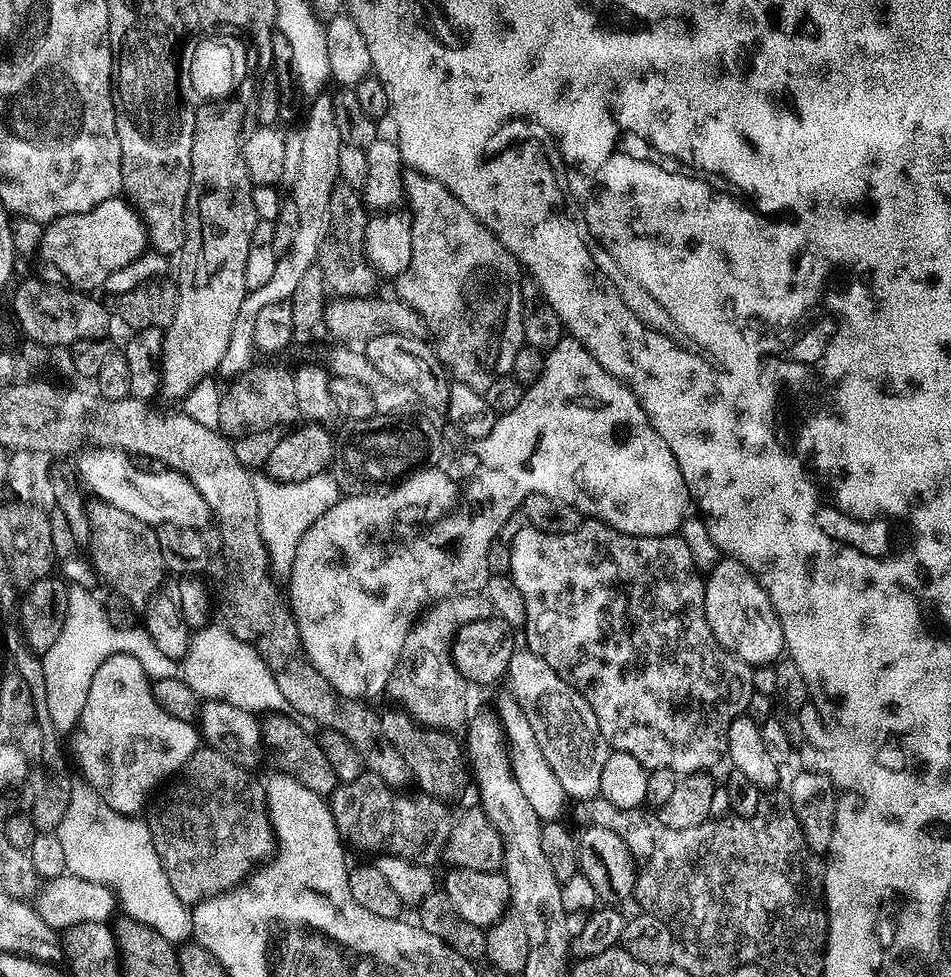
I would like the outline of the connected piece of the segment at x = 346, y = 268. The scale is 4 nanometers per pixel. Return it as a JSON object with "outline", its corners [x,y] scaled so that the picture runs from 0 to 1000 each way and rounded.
{"outline":[[[355,186],[347,194],[347,233],[339,244],[332,261],[332,270],[339,276],[346,296],[356,304],[390,304],[396,297],[397,280],[392,277],[383,259],[383,241],[388,218],[380,198],[367,188]]]}

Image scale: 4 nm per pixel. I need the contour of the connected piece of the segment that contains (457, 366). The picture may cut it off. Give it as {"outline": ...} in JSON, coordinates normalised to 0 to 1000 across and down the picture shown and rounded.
{"outline":[[[426,175],[424,204],[427,209],[429,205],[427,213],[433,222],[433,255],[431,256],[431,272],[427,272],[427,276],[422,282],[415,284],[415,302],[431,312],[446,328],[449,339],[456,349],[458,363],[462,364],[463,369],[467,372],[467,376],[471,378],[472,382],[483,392],[494,395],[499,401],[509,401],[522,388],[537,382],[545,358],[552,355],[551,335],[549,334],[551,314],[547,304],[547,289],[549,286],[547,269],[538,263],[536,256],[532,256],[532,252],[528,252],[528,248],[524,248],[524,244],[515,234],[507,231],[507,227],[503,227],[503,223],[498,223],[498,219],[494,219],[494,215],[490,215],[490,211],[486,211],[486,207],[482,207],[482,203],[477,203],[477,199],[473,199],[473,194],[469,194],[469,190],[465,190],[465,186],[461,186],[443,176]]]}

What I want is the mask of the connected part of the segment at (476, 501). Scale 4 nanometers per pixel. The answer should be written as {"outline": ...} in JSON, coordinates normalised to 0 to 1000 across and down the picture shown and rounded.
{"outline":[[[600,346],[591,347],[587,350],[587,354],[575,357],[572,378],[568,386],[560,393],[552,396],[549,411],[540,420],[523,425],[519,440],[511,444],[511,448],[497,450],[491,456],[476,462],[475,465],[476,467],[461,472],[455,479],[443,478],[407,502],[386,504],[380,508],[362,508],[325,537],[322,545],[318,547],[318,553],[313,555],[307,582],[301,592],[303,598],[301,614],[307,629],[311,633],[315,662],[320,664],[330,686],[334,686],[334,690],[339,690],[339,694],[343,694],[343,698],[347,698],[347,702],[361,715],[383,719],[388,715],[386,712],[395,712],[399,708],[401,711],[405,707],[408,695],[412,692],[417,677],[421,676],[421,666],[427,657],[427,649],[437,638],[447,620],[467,614],[471,610],[485,610],[495,606],[505,608],[512,603],[515,589],[512,581],[512,563],[523,553],[525,542],[531,537],[532,532],[549,520],[551,511],[557,506],[575,506],[577,510],[587,510],[587,514],[599,514],[599,518],[607,520],[615,530],[631,532],[635,536],[640,536],[646,542],[664,549],[712,548],[729,519],[721,489],[717,489],[717,481],[709,465],[705,465],[705,456],[696,452],[696,444],[688,440],[671,407],[654,389],[641,384],[612,353]]]}

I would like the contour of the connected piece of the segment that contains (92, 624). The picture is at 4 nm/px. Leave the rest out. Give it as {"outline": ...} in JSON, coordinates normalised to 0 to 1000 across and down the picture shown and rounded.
{"outline":[[[77,597],[72,604],[69,637],[65,637],[65,649],[61,649],[57,661],[44,669],[48,690],[48,724],[53,726],[49,735],[52,742],[56,741],[67,751],[80,744],[86,723],[90,723],[95,698],[99,698],[99,690],[103,690],[103,682],[107,682],[107,678],[120,669],[137,669],[145,673],[149,686],[154,686],[158,694],[169,691],[170,670],[166,661],[162,661],[162,653],[158,653],[158,649],[147,641],[120,641],[109,623],[109,614],[101,611],[95,603]]]}

